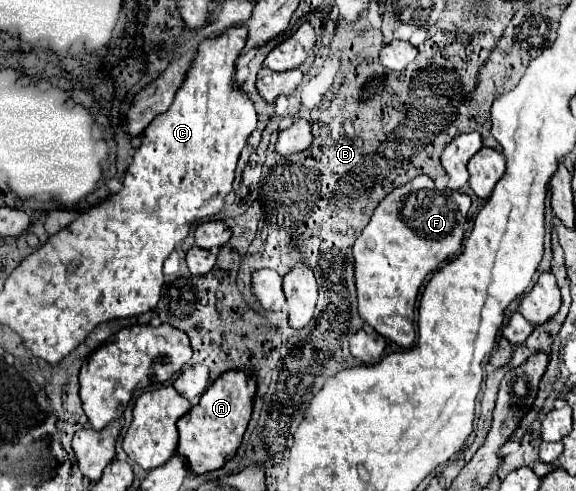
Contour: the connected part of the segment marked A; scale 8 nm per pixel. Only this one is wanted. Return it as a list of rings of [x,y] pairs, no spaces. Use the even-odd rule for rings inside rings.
[[[226,371],[212,383],[212,387],[208,387],[208,391],[200,397],[198,405],[194,405],[184,417],[178,419],[176,427],[180,433],[180,443],[176,447],[176,453],[186,459],[192,475],[216,471],[234,457],[252,415],[254,393],[256,379],[252,373]]]

